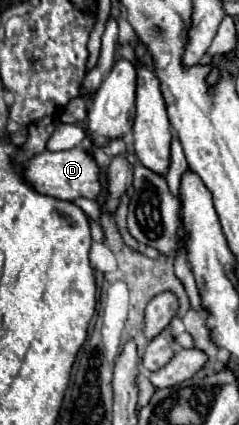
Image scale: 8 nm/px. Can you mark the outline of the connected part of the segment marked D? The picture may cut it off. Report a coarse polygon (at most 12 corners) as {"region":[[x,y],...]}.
{"region":[[82,146],[44,150],[24,178],[60,200],[104,194],[100,166]]}

